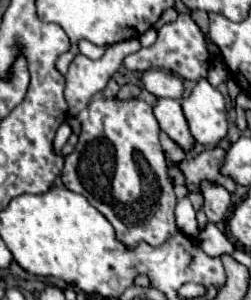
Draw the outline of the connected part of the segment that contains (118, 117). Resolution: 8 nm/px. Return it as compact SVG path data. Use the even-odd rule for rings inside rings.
M96 95L82 115L82 133L76 149L64 159L60 181L66 189L80 193L116 229L120 241L136 247L140 241L162 245L176 233L176 195L166 173L164 153L160 153L160 127L152 117L152 107L142 99L104 99ZM112 197L112 203L100 199Z

